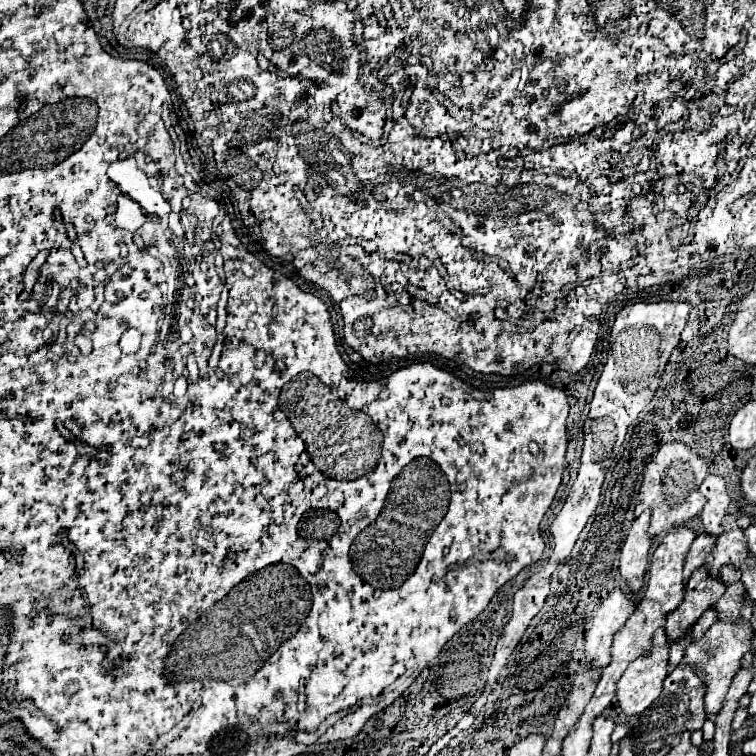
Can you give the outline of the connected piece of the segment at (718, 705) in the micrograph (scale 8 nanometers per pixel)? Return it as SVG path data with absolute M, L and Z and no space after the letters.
M746 599L746 603L740 611L740 619L738 619L738 631L720 631L720 621L716 621L702 639L692 641L686 651L684 651L684 659L682 665L688 665L694 669L694 673L702 679L702 683L706 685L706 695L704 695L704 709L706 715L716 715L722 709L726 691L736 675L736 671L742 667L742 655L750 649L752 645L752 625L750 625L750 617L752 617L752 601Z

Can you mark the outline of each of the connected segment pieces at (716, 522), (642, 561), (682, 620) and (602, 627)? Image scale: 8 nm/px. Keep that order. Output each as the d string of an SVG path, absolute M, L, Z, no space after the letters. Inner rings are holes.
M710 475L700 485L700 491L706 497L706 505L700 513L700 521L704 525L704 531L712 531L712 535L720 535L724 531L720 523L722 523L722 517L726 515L728 505L730 505L726 481L720 475Z
M646 509L636 521L626 539L626 563L620 563L620 575L626 579L628 587L636 593L644 585L644 575L648 569L648 553L652 547L652 539L648 537L650 525L650 509ZM644 521L644 527L642 527Z
M700 567L692 573L686 585L684 603L668 615L666 619L666 635L670 641L680 641L686 635L686 629L700 619L700 615L716 605L716 601L726 591L726 583L710 577L706 567Z
M614 589L598 609L598 621L586 633L586 657L600 669L610 663L610 647L614 633L624 625L628 615L636 609L638 601L622 589Z

